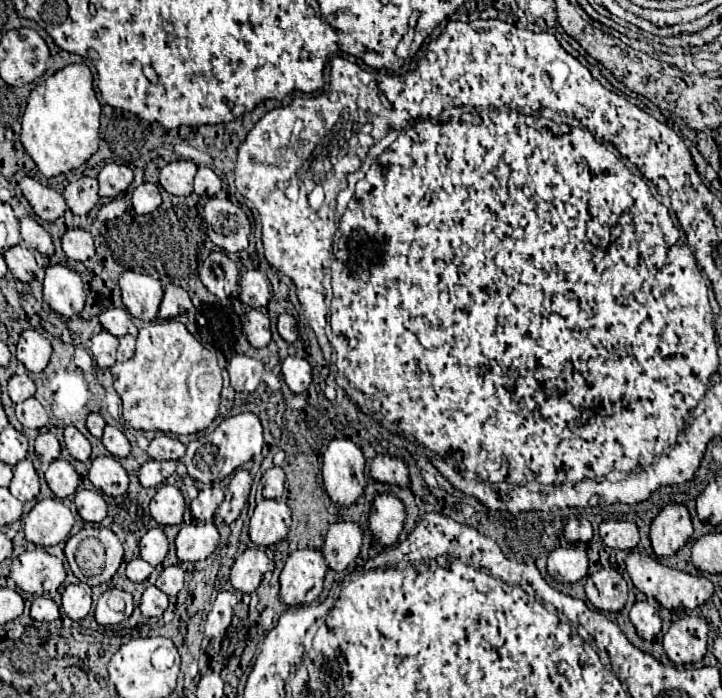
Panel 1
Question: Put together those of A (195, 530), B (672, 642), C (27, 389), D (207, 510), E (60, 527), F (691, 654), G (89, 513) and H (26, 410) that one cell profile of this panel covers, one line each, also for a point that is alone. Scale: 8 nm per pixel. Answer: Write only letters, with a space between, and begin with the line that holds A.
A
B F
C
D
E
G
H

